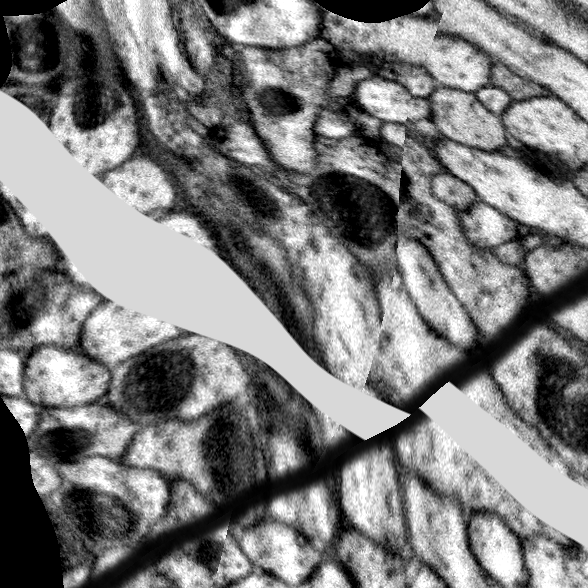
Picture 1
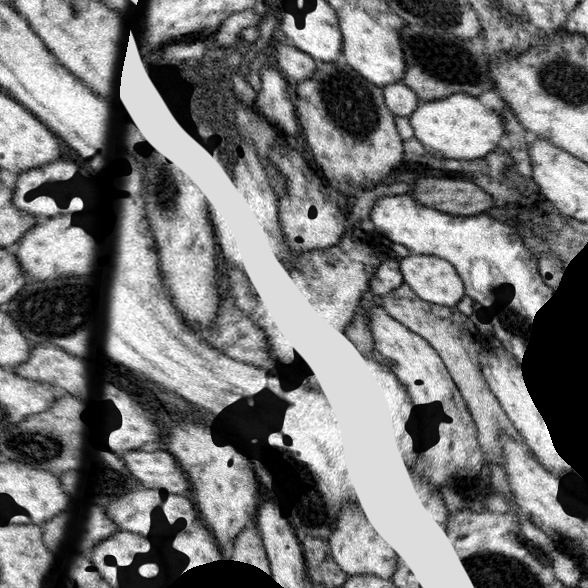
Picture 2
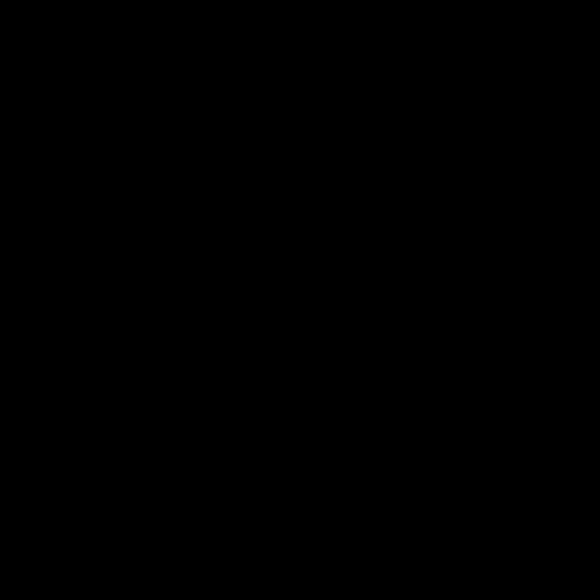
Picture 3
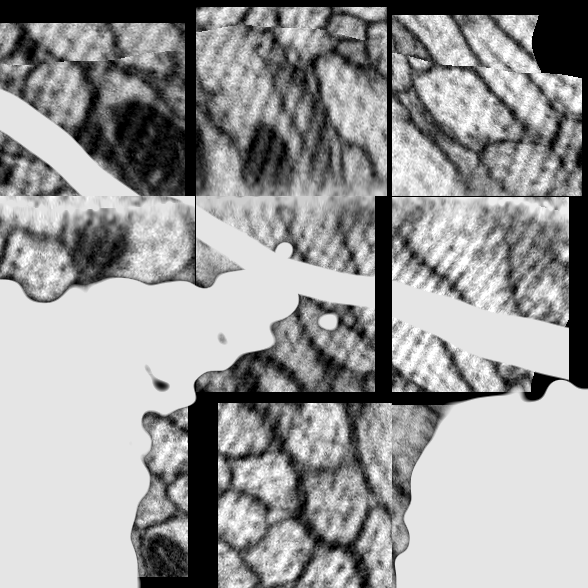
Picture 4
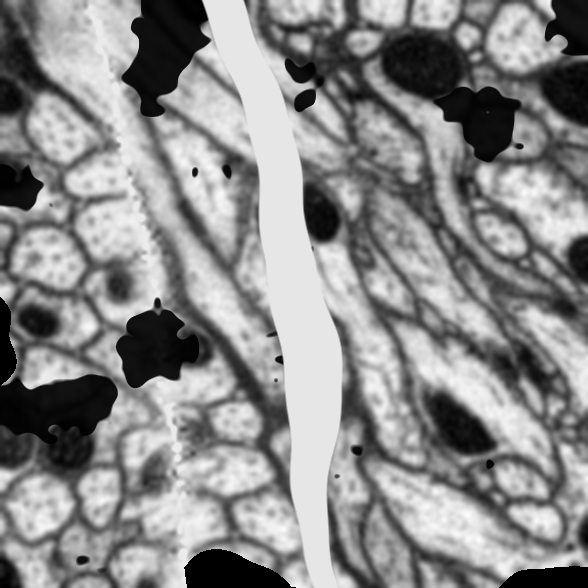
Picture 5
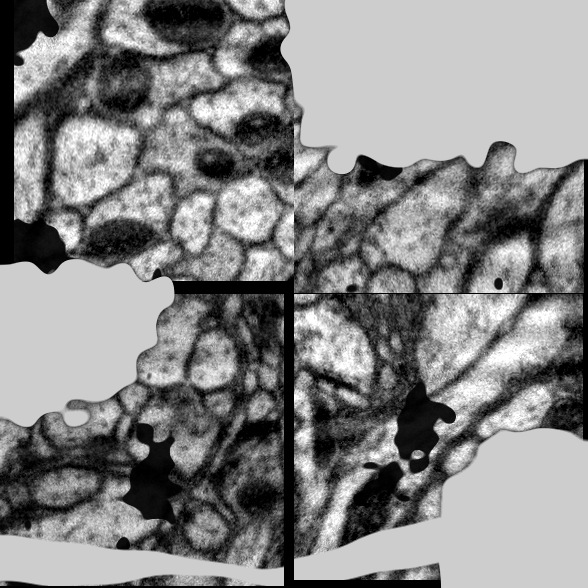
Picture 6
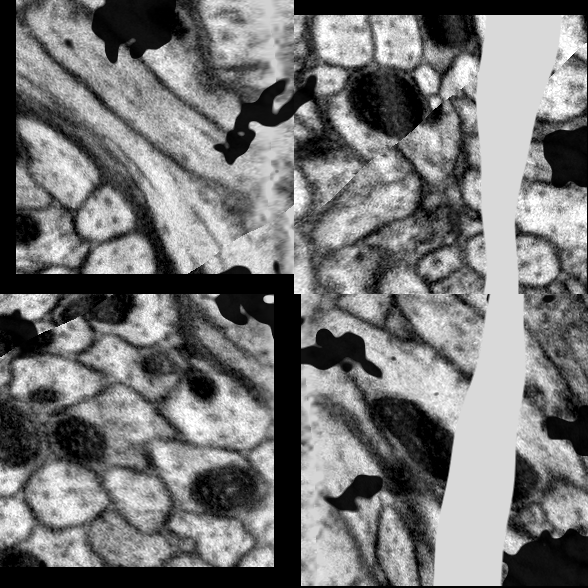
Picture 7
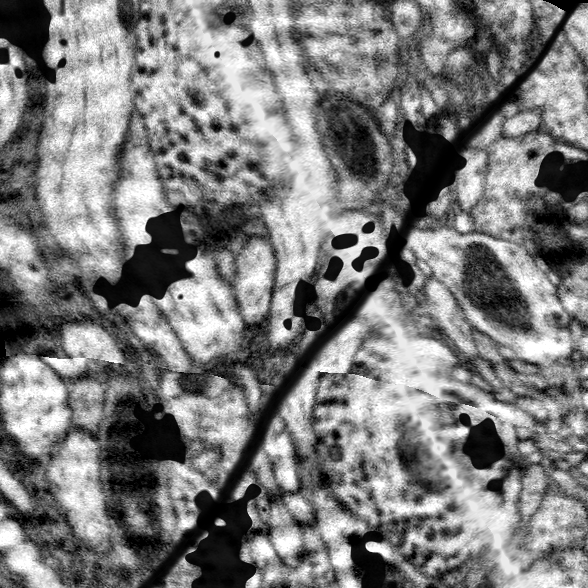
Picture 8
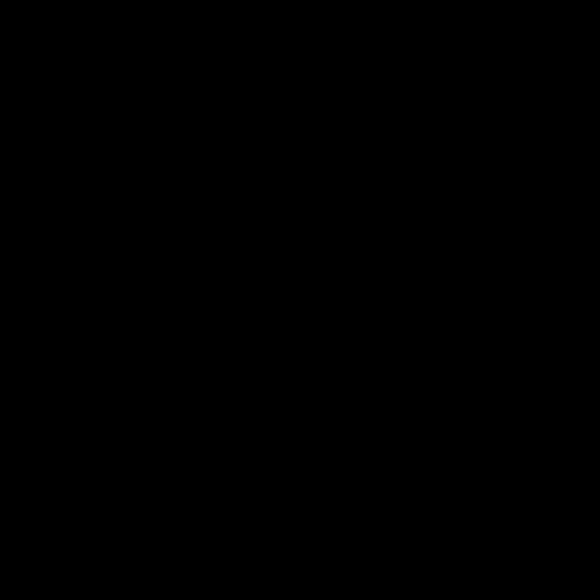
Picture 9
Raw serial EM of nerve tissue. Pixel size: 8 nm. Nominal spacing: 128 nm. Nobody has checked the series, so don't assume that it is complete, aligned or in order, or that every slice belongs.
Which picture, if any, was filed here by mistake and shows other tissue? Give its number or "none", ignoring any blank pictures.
8

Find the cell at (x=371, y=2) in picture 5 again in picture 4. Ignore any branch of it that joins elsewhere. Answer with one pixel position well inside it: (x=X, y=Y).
(x=304, y=13)

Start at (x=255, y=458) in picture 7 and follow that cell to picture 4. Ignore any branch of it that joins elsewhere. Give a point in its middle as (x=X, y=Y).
(x=272, y=476)

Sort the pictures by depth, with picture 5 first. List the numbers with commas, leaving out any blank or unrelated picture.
5, 7, 2, 6, 1, 4

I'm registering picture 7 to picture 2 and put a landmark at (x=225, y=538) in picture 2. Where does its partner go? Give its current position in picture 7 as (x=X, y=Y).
(x=365, y=517)

